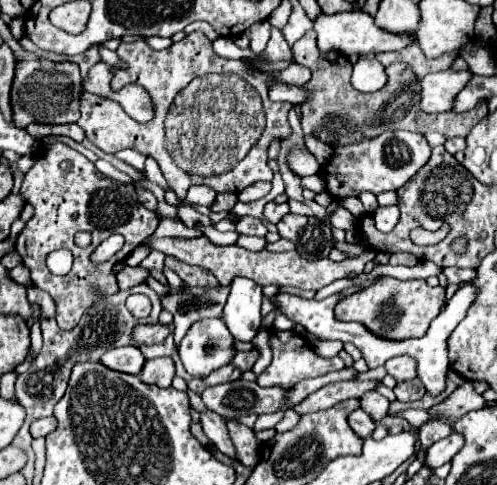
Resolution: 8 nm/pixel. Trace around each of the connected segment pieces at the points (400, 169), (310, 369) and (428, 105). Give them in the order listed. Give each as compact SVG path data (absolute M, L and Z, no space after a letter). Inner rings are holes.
M383 132L377 138L335 148L331 162L319 174L321 178L325 178L331 196L335 196L335 200L343 200L347 196L357 196L363 190L369 190L373 194L385 190L399 190L429 160L429 156L431 148L423 134Z
M271 330L269 334L269 346L271 346L271 352L273 352L273 362L265 368L265 372L257 378L257 382L261 386L283 386L283 388L291 388L293 384L296 384L304 379L315 378L331 372L331 370L339 370L343 368L343 360L339 356L335 358L321 358L313 352L313 348L309 348L309 342L299 336L299 334L293 334L291 330L289 332L283 332L283 330Z
M443 70L427 74L419 80L421 86L421 110L423 112L447 112L453 106L455 94L469 82L471 72Z

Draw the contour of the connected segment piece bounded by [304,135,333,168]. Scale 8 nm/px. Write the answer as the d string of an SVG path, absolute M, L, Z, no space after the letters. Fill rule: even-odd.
M305 135L304 140L308 150L313 153L316 157L320 168L323 168L328 163L333 153L332 146L321 142L318 138L315 138L315 136L313 135Z

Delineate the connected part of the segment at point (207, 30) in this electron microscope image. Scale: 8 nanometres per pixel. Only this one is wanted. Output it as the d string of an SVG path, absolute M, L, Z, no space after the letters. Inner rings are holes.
M205 21L192 22L184 29L186 34L189 34L196 30L202 31L211 41L216 39L216 32L213 30L211 25Z

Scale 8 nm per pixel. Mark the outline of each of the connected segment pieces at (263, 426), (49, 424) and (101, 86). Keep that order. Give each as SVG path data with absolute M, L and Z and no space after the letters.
M273 412L273 414L265 414L265 416L259 416L253 430L259 432L259 430L267 430L267 428L275 428L275 424L279 424L283 420L283 412Z
M53 416L49 418L39 418L31 424L31 436L33 438L41 438L41 436L47 436L49 432L53 432L57 428L57 420Z
M97 62L93 68L89 68L87 78L83 78L83 82L81 82L81 84L83 84L83 90L107 98L109 92L111 92L109 82L111 82L111 78L113 78L109 70L111 70L111 68L109 68L107 64L103 64L103 62Z

